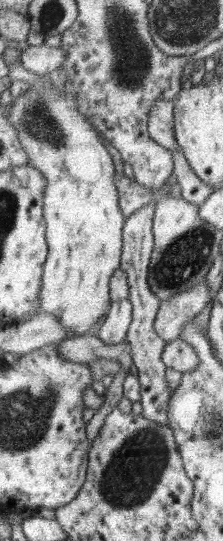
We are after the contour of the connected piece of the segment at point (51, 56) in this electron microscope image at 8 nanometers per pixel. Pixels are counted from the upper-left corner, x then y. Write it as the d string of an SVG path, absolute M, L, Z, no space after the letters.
M44 43L40 46L30 46L20 52L21 64L25 69L37 75L47 76L53 70L61 69L68 57L63 48L51 48Z

